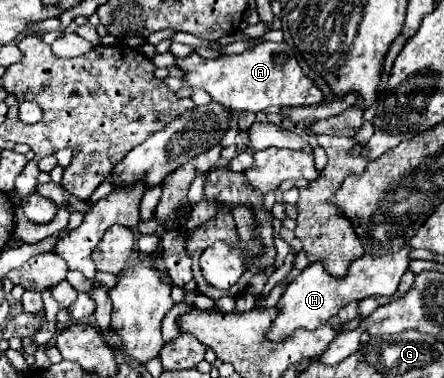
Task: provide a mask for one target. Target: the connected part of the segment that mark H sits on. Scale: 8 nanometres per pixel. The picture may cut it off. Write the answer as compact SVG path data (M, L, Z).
M403 246L399 252L395 254L387 254L387 256L361 256L357 260L351 262L349 272L343 280L337 280L333 276L329 276L323 270L323 264L315 262L309 264L301 276L297 276L287 290L283 292L283 296L277 302L277 318L273 322L273 326L267 330L267 340L269 342L283 342L287 336L291 336L297 328L305 328L305 330L315 330L319 324L327 322L331 316L335 316L343 306L347 306L353 300L363 300L369 296L393 296L401 276L407 272L409 266L409 246Z

